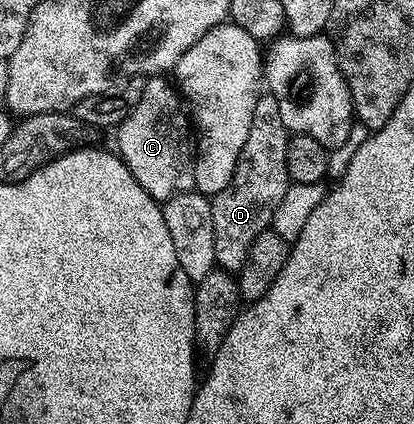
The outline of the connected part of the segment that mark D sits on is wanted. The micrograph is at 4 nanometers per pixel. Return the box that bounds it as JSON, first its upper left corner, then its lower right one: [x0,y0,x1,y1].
[211,94,291,272]

